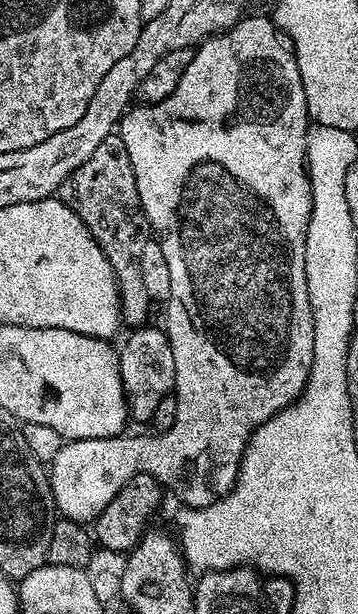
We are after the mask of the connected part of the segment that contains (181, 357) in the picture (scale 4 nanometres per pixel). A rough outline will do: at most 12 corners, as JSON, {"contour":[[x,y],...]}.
{"contour":[[267,17],[120,135],[176,423],[66,441],[54,508],[220,500],[301,395],[308,114]]}

